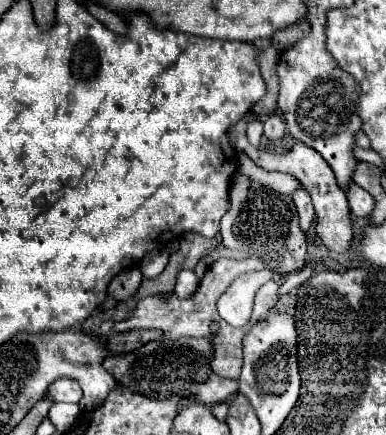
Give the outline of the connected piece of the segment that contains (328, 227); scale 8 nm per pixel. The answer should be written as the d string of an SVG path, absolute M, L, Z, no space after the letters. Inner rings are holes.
M245 115L237 127L231 129L231 145L237 151L247 153L255 165L259 165L265 171L281 171L281 173L289 173L293 177L297 177L301 181L301 185L309 191L311 199L313 199L313 207L315 207L315 215L317 215L317 225L315 231L317 235L323 239L323 243L331 249L331 251L347 251L351 237L353 237L353 229L351 229L350 211L348 207L347 197L345 193L339 189L333 169L325 163L325 159L321 159L321 155L317 155L317 151L313 151L311 147L305 147L303 143L297 143L289 153L275 153L275 151L267 151L267 149L253 149L245 137L245 127L247 127L247 119L251 119L251 115Z

